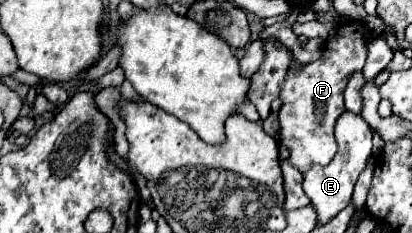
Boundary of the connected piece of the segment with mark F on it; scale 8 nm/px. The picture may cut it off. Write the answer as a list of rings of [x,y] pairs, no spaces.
[[[361,21],[341,23],[335,37],[325,41],[323,57],[313,63],[307,63],[299,69],[299,73],[287,73],[285,83],[281,83],[281,101],[283,107],[279,111],[279,139],[289,149],[289,161],[305,171],[313,163],[331,163],[337,153],[335,141],[335,123],[345,111],[343,91],[353,73],[361,71],[367,59],[367,45],[371,39],[371,31]]]

